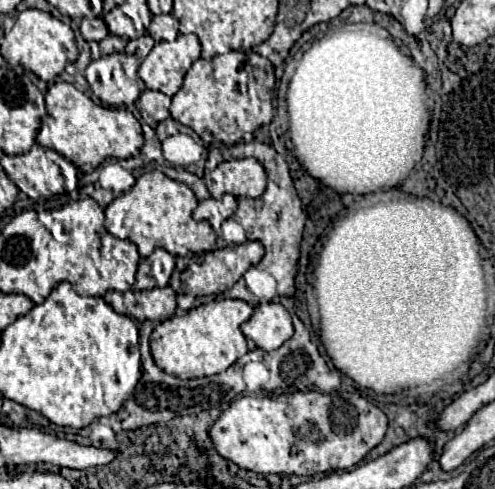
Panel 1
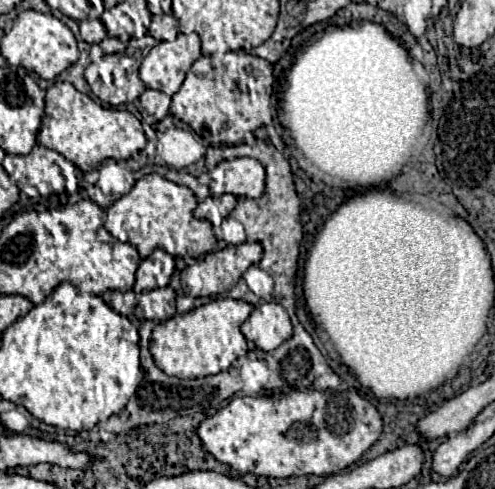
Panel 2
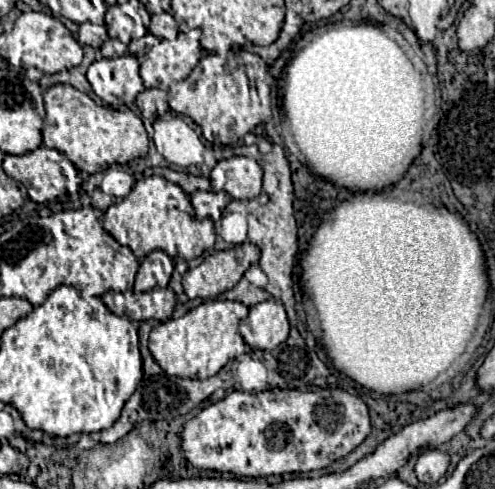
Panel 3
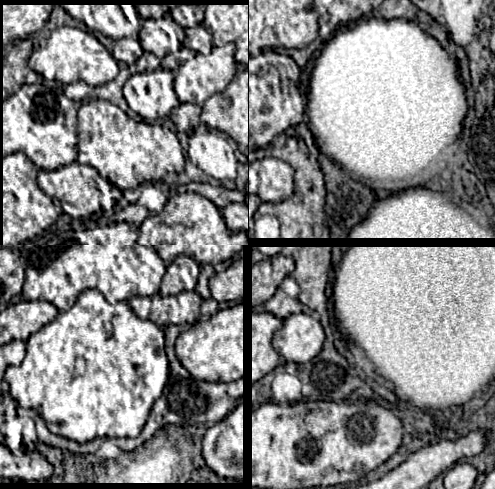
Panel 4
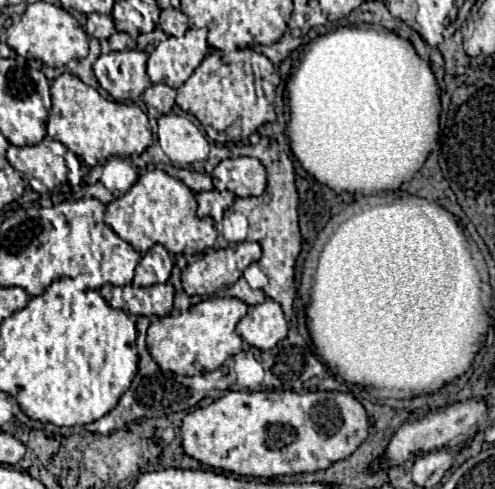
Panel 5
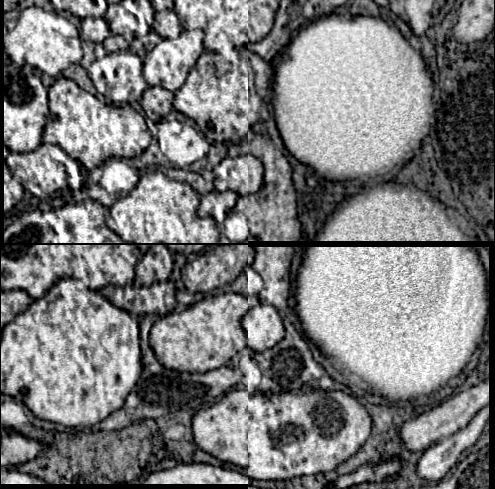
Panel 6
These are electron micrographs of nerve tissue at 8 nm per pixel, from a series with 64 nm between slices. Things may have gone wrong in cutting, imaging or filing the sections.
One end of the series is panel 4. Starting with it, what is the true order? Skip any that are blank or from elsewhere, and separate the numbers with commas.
4, 3, 5, 6, 2, 1

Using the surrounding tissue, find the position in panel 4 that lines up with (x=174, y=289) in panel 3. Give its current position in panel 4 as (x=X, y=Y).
(x=201, y=293)

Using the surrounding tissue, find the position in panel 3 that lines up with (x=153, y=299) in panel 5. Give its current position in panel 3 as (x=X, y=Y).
(x=154, y=303)

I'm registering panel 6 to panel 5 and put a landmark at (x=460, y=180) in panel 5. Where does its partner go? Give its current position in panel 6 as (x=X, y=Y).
(x=456, y=169)

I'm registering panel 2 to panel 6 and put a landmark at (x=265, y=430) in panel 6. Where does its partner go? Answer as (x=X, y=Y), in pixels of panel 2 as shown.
(x=272, y=428)

